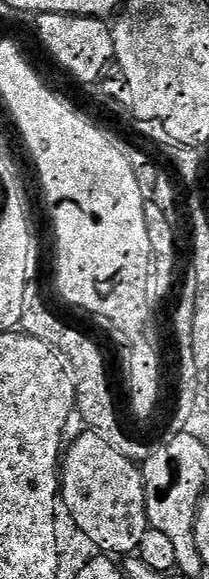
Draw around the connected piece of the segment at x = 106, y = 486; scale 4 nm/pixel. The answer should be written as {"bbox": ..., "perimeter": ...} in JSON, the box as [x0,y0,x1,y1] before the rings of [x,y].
{"bbox":[60,431,150,555],"perimeter":[[[91,431],[84,434],[67,446],[62,457],[62,476],[60,478],[60,497],[62,505],[68,508],[74,524],[80,528],[80,533],[92,545],[97,545],[99,552],[104,555],[116,553],[135,554],[142,543],[142,535],[150,528],[148,512],[146,511],[146,487],[141,466],[122,455],[122,451],[114,451],[106,439]]]}

